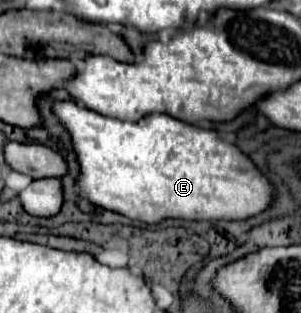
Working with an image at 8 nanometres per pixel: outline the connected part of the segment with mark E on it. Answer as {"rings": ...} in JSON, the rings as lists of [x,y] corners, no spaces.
{"rings":[[[71,100],[53,102],[53,114],[71,136],[71,146],[79,162],[75,190],[95,206],[119,212],[131,220],[155,224],[163,218],[243,220],[265,210],[271,202],[271,186],[255,170],[253,162],[235,144],[217,138],[211,130],[195,128],[167,114],[147,114],[139,122],[123,122],[101,116]]]}

